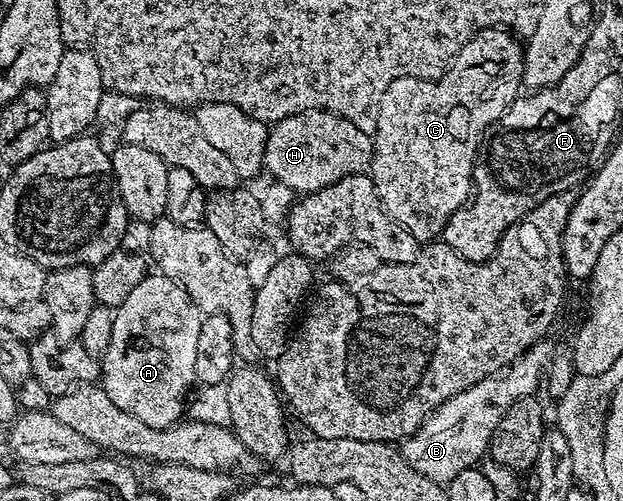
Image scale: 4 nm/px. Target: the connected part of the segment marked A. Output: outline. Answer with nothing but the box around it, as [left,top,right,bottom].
[101,274,201,428]

